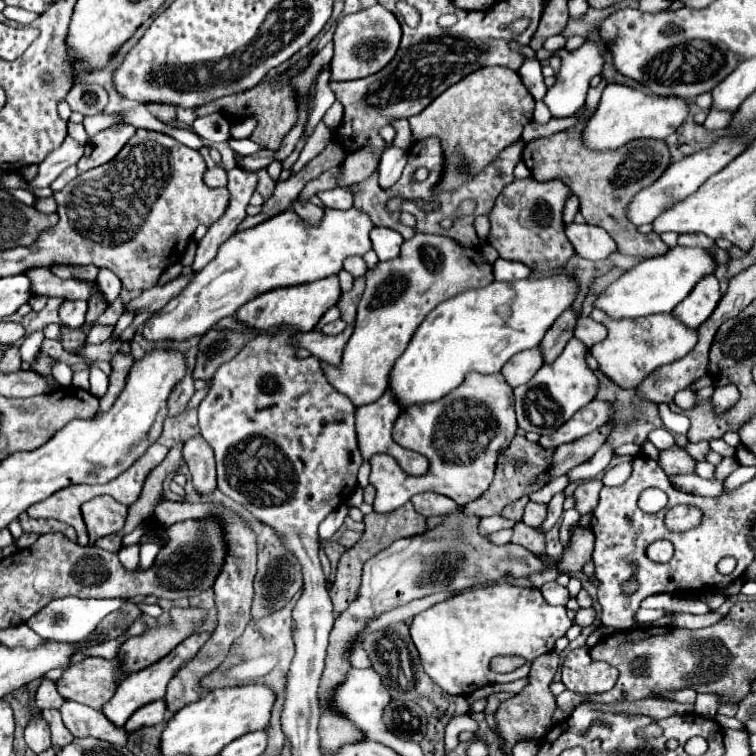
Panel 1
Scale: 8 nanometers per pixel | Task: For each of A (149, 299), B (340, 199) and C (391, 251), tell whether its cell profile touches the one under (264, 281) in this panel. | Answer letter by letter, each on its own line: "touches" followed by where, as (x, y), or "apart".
A: touches (175, 296)
B: touches (338, 208)
C: touches (369, 238)

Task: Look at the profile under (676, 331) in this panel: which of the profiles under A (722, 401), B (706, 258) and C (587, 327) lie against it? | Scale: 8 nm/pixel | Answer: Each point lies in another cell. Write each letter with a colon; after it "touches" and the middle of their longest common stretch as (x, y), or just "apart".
A: apart
B: touches (630, 317)
C: touches (603, 326)

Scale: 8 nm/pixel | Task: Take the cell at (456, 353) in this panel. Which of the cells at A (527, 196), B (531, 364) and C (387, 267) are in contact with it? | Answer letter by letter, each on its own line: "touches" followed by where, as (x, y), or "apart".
A: touches (549, 274)
B: touches (515, 354)
C: touches (425, 318)

